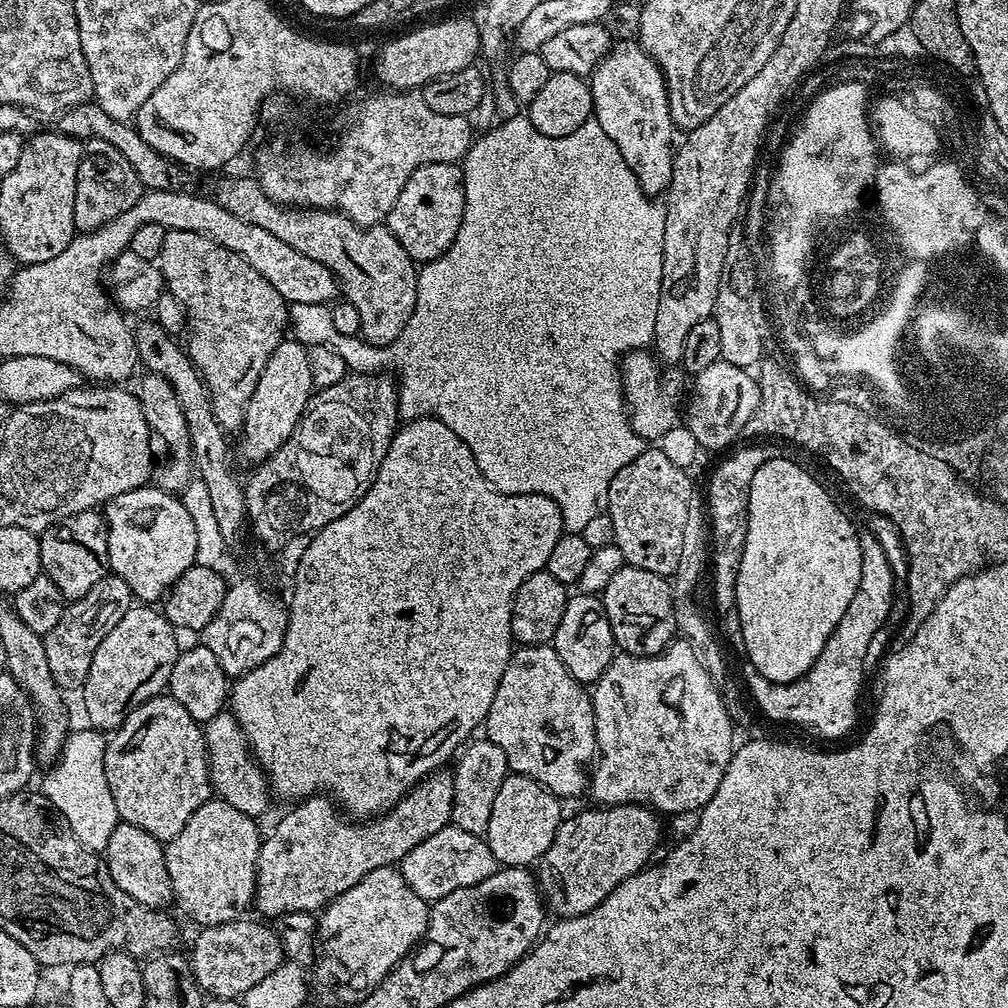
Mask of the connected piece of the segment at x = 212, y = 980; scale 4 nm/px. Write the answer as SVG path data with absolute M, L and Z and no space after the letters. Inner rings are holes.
M241 918L229 924L213 924L199 929L192 944L190 967L201 992L218 1000L242 998L250 986L258 986L262 978L274 974L286 957L275 927L268 928L259 919Z

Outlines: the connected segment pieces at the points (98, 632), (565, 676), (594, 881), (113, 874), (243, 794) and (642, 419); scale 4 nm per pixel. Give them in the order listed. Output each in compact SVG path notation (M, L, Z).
M111 574L102 578L102 582L86 593L82 598L71 601L65 607L62 618L58 618L58 626L50 630L44 637L46 646L46 662L50 662L52 677L56 680L56 685L62 690L68 688L83 689L86 682L86 674L90 674L90 662L94 658L94 650L118 626L118 621L122 619L122 614L134 606L134 597L130 586L122 582L122 578Z
M551 643L525 644L513 651L482 728L488 731L486 738L506 754L515 775L534 778L558 798L589 791L590 769L598 756L592 698L562 666Z
M648 805L591 807L577 816L565 815L561 819L550 850L538 861L540 891L547 911L556 918L581 916L594 910L626 878L649 867L660 844L661 817Z
M117 823L114 834L110 834L110 842L106 842L102 859L108 865L110 878L118 886L118 890L126 890L134 902L142 902L142 906L157 910L167 909L173 903L172 883L166 870L164 844L154 839L146 830L138 830L133 824Z
M225 710L214 714L214 718L210 718L203 725L203 729L204 741L208 747L208 773L212 775L213 793L219 799L230 802L230 806L242 810L242 814L260 818L268 808L270 785L263 768L248 746L248 740L240 729L240 723L231 711Z
M633 350L624 355L620 366L620 382L624 385L624 402L633 430L646 442L659 442L678 424L676 411L681 411L680 380L675 371L665 370L651 351Z

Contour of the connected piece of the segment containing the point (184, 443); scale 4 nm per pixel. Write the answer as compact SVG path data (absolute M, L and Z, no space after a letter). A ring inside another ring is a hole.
M145 371L140 385L134 388L135 394L140 399L142 414L148 423L148 431L152 433L157 441L160 440L168 447L168 461L165 464L157 463L154 468L155 487L164 492L173 494L183 493L188 481L194 476L194 461L192 458L192 446L188 442L188 431L186 430L186 418L182 414L182 406L178 402L178 394L174 394L174 386L166 382L158 374Z

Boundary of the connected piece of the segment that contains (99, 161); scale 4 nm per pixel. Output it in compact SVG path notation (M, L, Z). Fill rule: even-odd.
M83 141L74 190L74 226L77 233L93 232L106 226L106 222L114 222L118 214L130 210L130 206L138 202L141 191L140 179L138 174L134 174L134 166L130 166L124 155L110 146L110 142Z

